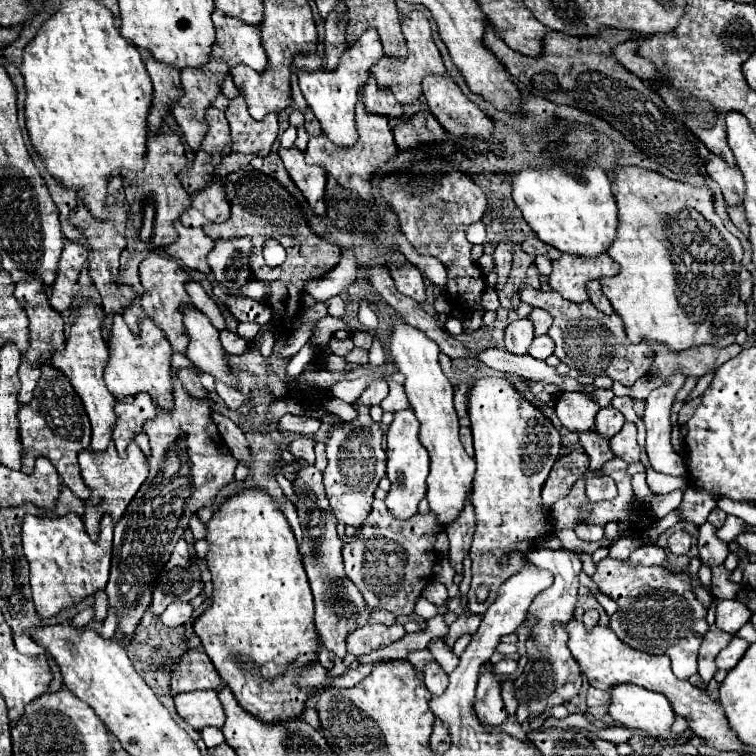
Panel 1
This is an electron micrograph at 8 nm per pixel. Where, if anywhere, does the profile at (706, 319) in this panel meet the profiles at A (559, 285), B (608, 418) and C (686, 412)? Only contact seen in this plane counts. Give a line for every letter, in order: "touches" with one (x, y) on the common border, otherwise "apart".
A: touches (616, 264)
B: apart
C: apart

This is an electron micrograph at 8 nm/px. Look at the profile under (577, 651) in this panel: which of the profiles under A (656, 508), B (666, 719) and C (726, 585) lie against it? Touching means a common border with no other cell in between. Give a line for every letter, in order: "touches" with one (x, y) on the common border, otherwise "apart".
A: apart
B: touches (650, 690)
C: apart

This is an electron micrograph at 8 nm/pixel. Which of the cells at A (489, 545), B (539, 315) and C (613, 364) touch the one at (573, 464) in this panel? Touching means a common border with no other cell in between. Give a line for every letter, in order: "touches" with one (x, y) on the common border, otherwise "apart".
A: touches (543, 485)
B: apart
C: apart

